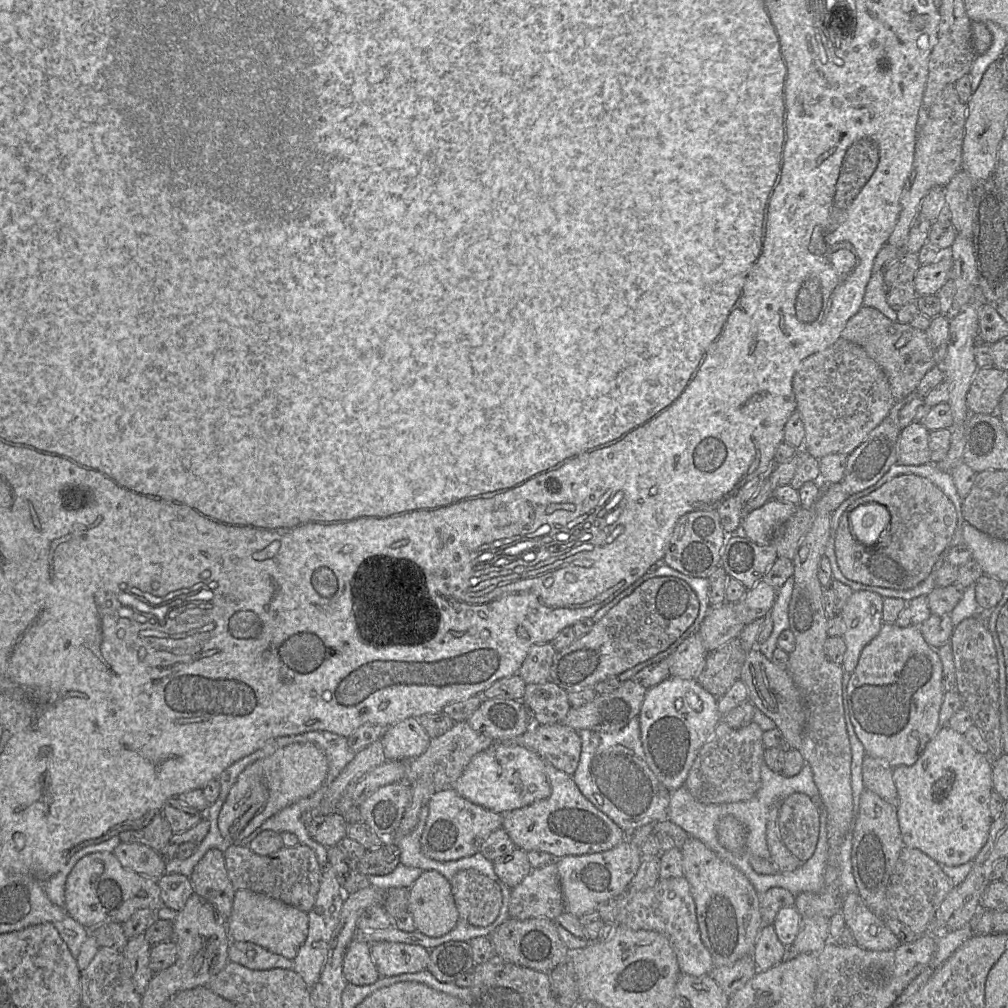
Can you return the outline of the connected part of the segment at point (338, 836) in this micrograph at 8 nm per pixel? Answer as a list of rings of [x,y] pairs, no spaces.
[[[314,814],[306,821],[306,827],[315,841],[329,848],[347,836],[348,823],[342,814]]]

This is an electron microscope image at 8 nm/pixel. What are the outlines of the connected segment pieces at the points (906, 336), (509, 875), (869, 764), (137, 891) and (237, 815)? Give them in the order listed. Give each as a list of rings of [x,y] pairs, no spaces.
[[[863,305],[841,332],[841,338],[861,346],[885,372],[896,402],[917,390],[925,374],[935,367],[934,351],[926,331],[894,322],[874,307]]]
[[[515,848],[511,853],[496,859],[493,861],[493,865],[497,876],[510,889],[520,884],[533,869],[527,852],[519,848]]]
[[[865,755],[862,764],[864,787],[881,797],[894,807],[899,798],[893,780],[893,768],[880,758]]]
[[[112,852],[82,857],[68,874],[64,893],[67,914],[87,929],[107,922],[124,923],[139,909],[158,910],[163,906],[157,883],[123,867]]]
[[[311,742],[292,743],[247,766],[230,788],[217,818],[220,833],[230,844],[239,843],[268,818],[288,805],[310,796],[325,781],[328,761]]]

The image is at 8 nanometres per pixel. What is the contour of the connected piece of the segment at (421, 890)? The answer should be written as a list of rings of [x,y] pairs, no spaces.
[[[424,870],[409,888],[408,912],[414,918],[416,930],[429,937],[441,937],[453,930],[459,913],[449,880],[438,871]]]

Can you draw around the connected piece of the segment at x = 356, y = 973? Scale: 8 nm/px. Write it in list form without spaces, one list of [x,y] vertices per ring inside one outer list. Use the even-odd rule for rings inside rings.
[[[353,941],[343,959],[343,974],[348,983],[358,986],[373,984],[380,974],[371,956],[371,945]]]

